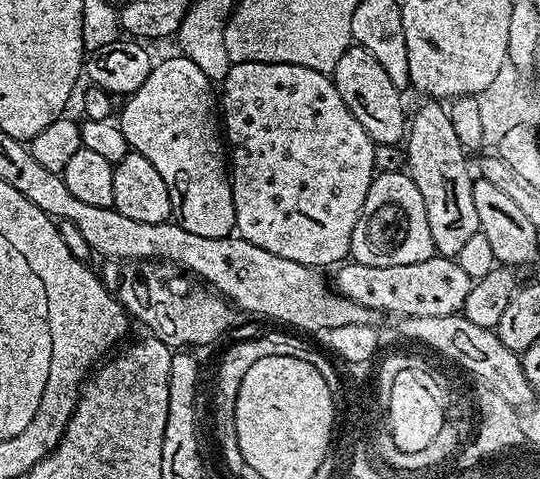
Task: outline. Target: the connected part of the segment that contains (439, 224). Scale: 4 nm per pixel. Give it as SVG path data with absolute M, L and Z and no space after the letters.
M427 99L410 118L405 140L406 164L409 177L419 188L427 208L434 252L438 256L456 258L471 237L480 232L477 207L473 202L473 174L446 106L435 99Z

